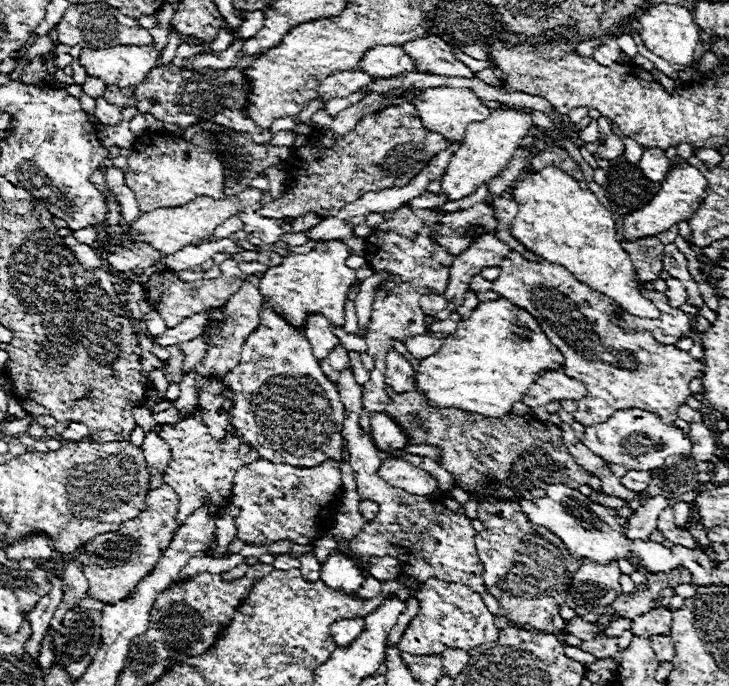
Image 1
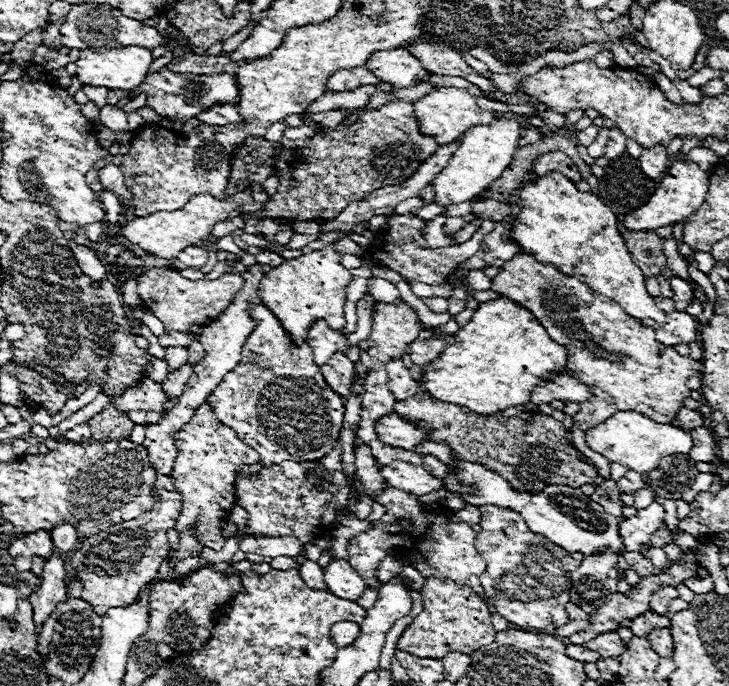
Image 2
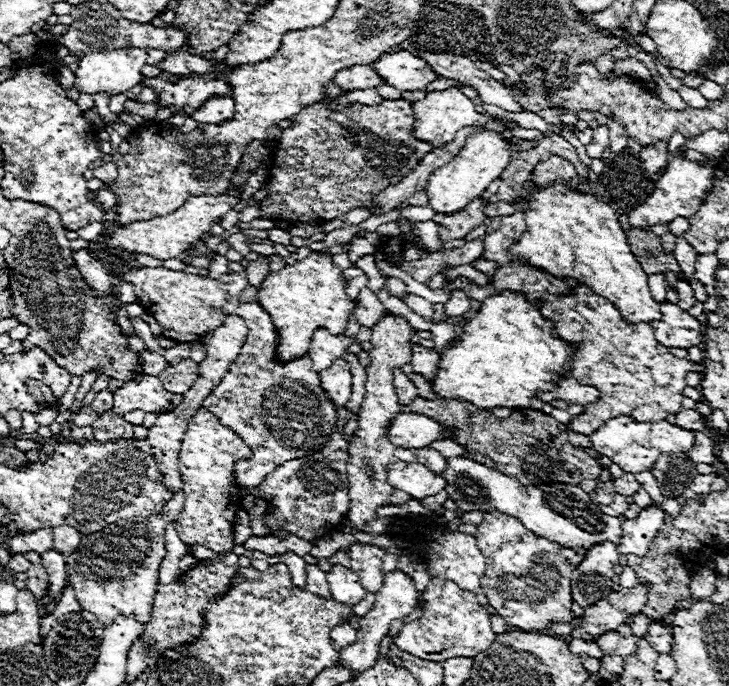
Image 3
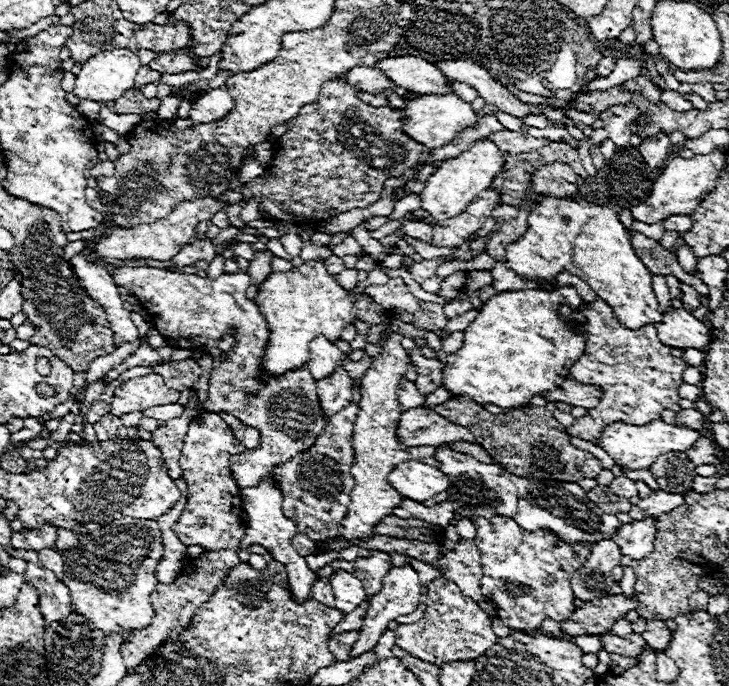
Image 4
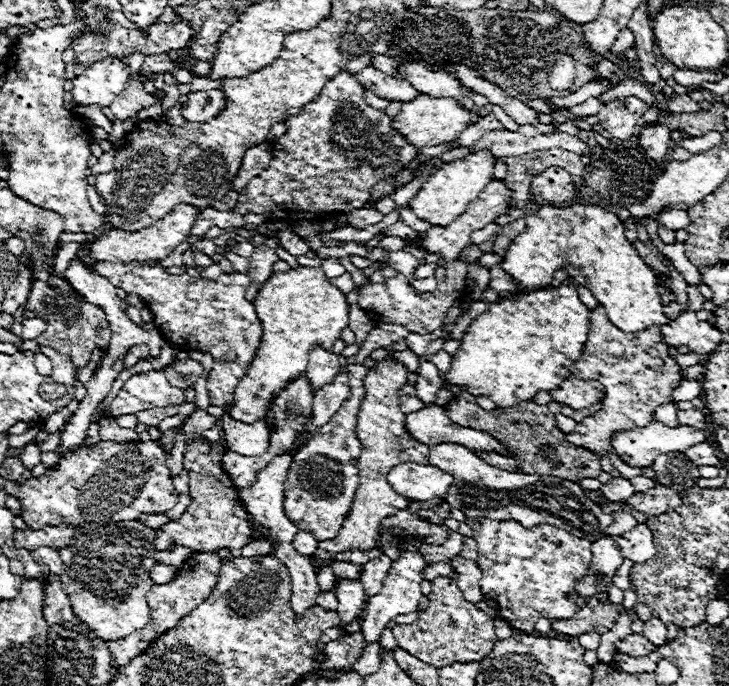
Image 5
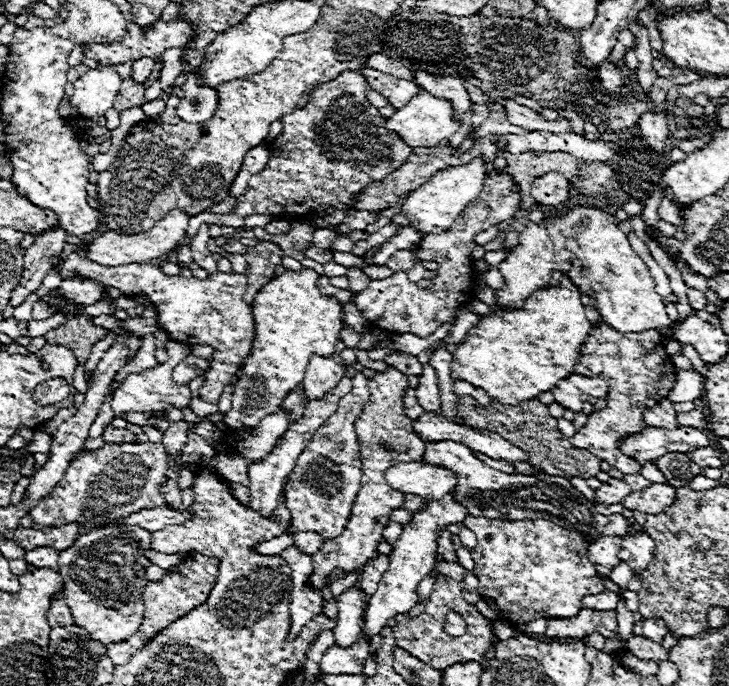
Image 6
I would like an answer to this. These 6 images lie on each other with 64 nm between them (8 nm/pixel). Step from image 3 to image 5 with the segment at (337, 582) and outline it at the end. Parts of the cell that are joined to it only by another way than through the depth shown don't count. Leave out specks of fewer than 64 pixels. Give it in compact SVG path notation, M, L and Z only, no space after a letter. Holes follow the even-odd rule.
M340 580L338 590L336 590L336 598L338 598L340 626L348 626L356 618L362 618L368 596L364 594L364 588L362 588L360 582L356 582L356 580Z

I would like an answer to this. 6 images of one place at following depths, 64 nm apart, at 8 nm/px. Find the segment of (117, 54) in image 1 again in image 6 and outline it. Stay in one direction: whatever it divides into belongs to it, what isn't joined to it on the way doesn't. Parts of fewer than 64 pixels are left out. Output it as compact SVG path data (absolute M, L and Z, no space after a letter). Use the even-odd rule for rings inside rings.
M114 66L88 70L74 82L74 94L70 98L70 106L82 118L104 116L106 110L112 108L112 102L118 94L122 78L114 72Z

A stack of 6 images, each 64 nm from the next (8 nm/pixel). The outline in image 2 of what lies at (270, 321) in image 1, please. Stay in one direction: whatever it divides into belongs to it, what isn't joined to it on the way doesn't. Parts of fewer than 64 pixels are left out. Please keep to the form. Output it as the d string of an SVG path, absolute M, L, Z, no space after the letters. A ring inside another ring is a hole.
M262 304L252 308L252 320L254 332L242 348L238 366L224 376L224 382L208 396L206 404L212 406L214 414L224 414L224 408L230 406L230 428L260 454L256 464L244 468L244 474L256 476L260 466L326 456L340 436L344 404L326 386L308 344L294 346L278 318Z

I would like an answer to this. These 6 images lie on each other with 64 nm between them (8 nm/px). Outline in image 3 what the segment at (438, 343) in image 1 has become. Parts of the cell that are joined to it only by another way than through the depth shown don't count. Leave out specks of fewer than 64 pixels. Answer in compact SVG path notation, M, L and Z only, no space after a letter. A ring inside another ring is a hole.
M412 346L412 360L410 360L410 364L414 366L416 374L422 374L432 384L436 380L440 354L438 352L428 352L422 346Z

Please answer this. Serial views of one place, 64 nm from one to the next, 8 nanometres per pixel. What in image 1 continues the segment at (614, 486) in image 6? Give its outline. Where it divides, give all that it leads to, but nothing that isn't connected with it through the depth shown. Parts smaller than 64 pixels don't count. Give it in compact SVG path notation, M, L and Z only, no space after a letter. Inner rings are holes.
M628 470L626 476L620 478L620 482L632 490L632 492L642 492L648 488L650 482L650 472L640 472L640 470Z

